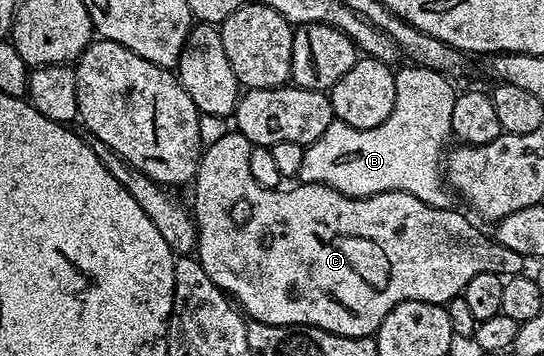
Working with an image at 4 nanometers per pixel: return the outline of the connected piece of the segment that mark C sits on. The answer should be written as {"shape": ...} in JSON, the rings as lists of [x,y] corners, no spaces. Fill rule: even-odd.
{"shape":[[[229,129],[225,135],[220,135],[212,144],[203,148],[202,154],[196,164],[196,207],[194,203],[194,218],[196,220],[196,246],[198,258],[202,269],[206,269],[206,277],[214,281],[220,290],[227,293],[251,318],[257,323],[269,323],[272,327],[291,327],[293,325],[307,325],[321,327],[335,335],[350,335],[369,337],[375,336],[380,322],[398,305],[407,299],[417,299],[427,303],[439,303],[447,305],[463,292],[464,287],[474,277],[483,271],[495,271],[501,277],[516,275],[525,270],[525,256],[516,251],[506,249],[501,243],[488,239],[482,232],[470,227],[460,215],[451,215],[451,210],[443,207],[432,207],[429,203],[423,203],[418,197],[414,197],[405,191],[382,191],[377,195],[365,195],[357,197],[344,195],[341,191],[327,183],[301,182],[301,187],[292,187],[289,191],[275,187],[263,187],[250,177],[250,153],[252,147],[246,145],[244,134],[235,129]]]}

